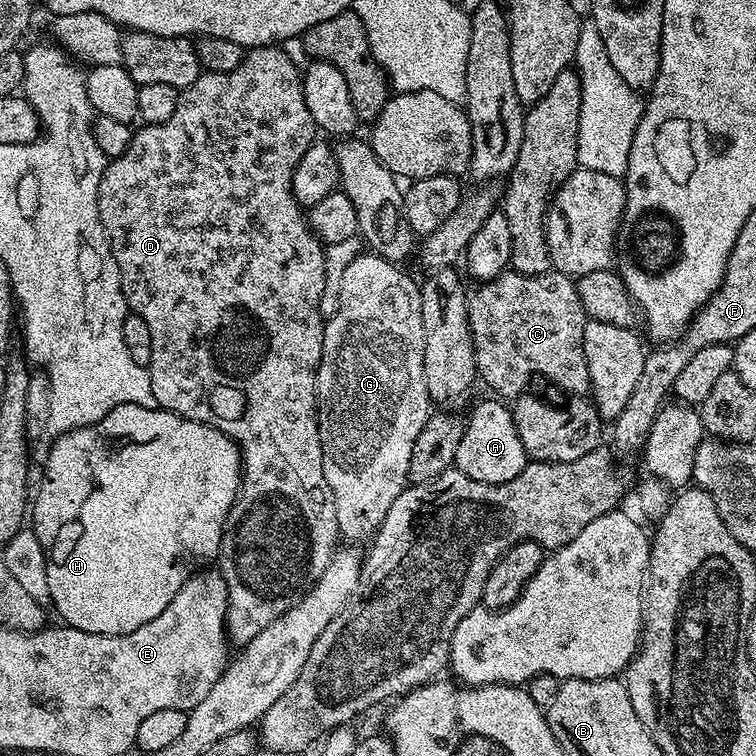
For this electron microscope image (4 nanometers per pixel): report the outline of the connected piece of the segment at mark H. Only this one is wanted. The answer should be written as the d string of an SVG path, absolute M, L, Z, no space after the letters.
M137 404L118 406L98 423L57 435L53 440L56 441L48 452L48 465L44 468L40 489L37 492L35 489L34 499L30 504L30 527L38 542L42 542L42 550L46 554L46 579L50 585L51 607L56 608L57 614L64 619L61 621L67 627L107 636L130 634L138 630L138 626L154 622L154 618L158 618L158 614L162 614L162 610L166 610L166 606L174 602L174 594L182 590L185 582L196 575L201 566L211 565L208 563L211 560L213 563L219 557L224 523L228 511L232 509L232 503L236 501L236 493L240 491L240 446L226 433L211 428L209 424L187 420L159 406L147 408Z

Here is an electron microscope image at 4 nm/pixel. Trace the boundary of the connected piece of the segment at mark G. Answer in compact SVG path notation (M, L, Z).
M361 254L354 256L350 262L350 266L346 266L346 270L342 270L342 286L338 294L338 306L334 310L332 316L327 317L324 326L324 337L322 338L322 358L320 359L320 373L316 376L316 421L318 422L318 434L322 442L322 474L326 478L326 486L330 486L330 494L334 494L334 510L338 518L338 526L340 527L340 536L348 540L364 540L375 533L380 527L382 518L386 518L386 510L390 510L390 506L394 502L394 498L398 498L398 494L402 494L408 484L408 471L410 470L410 454L414 450L414 442L418 442L418 434L422 434L422 426L426 426L428 417L433 411L434 405L428 391L426 390L426 382L424 381L424 331L422 330L422 298L420 297L420 284L417 281L412 281L406 273L403 272L403 267L391 264L390 261L384 260L381 256L375 254Z

